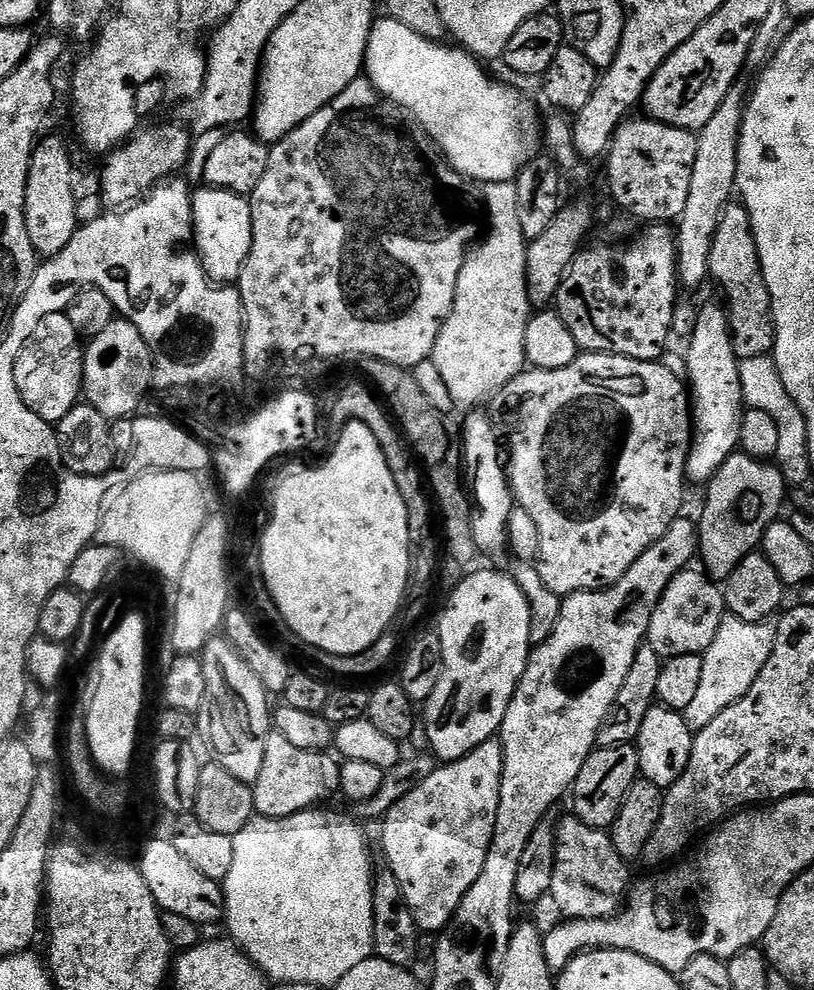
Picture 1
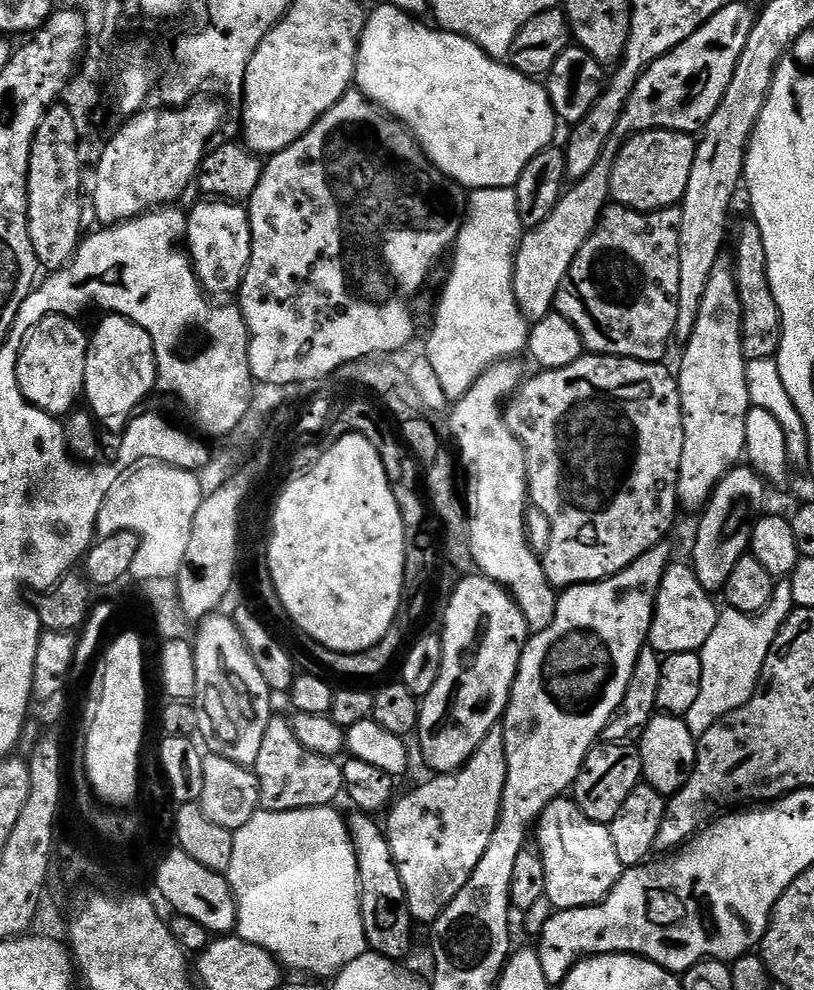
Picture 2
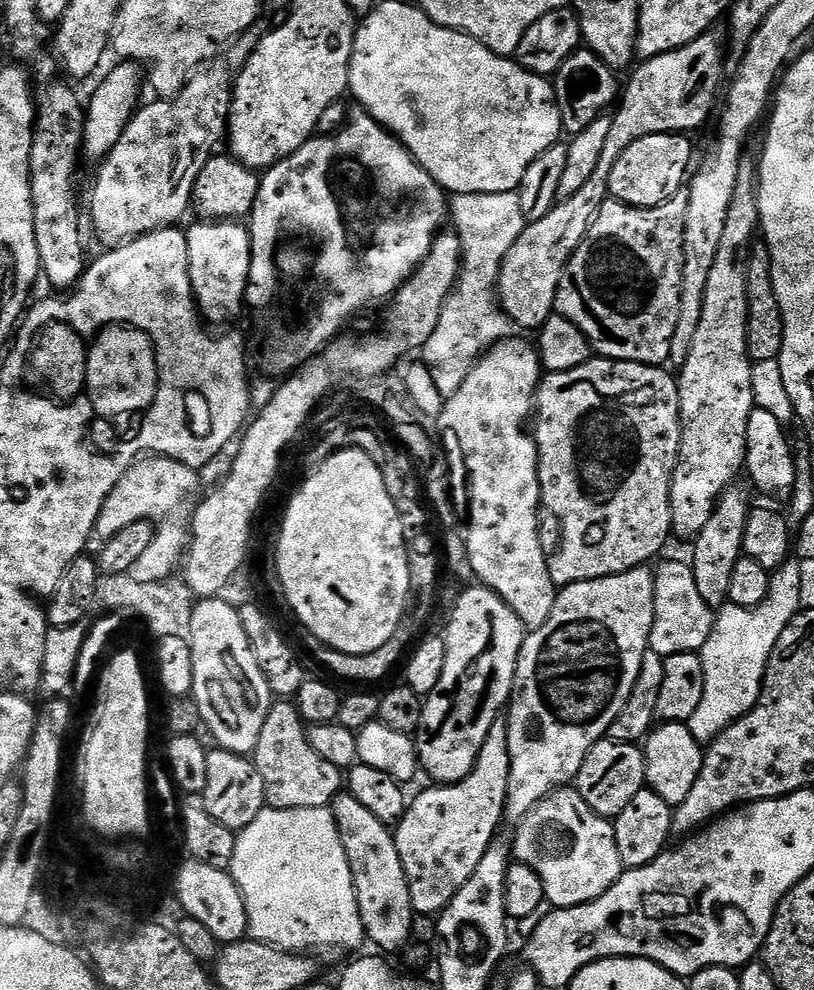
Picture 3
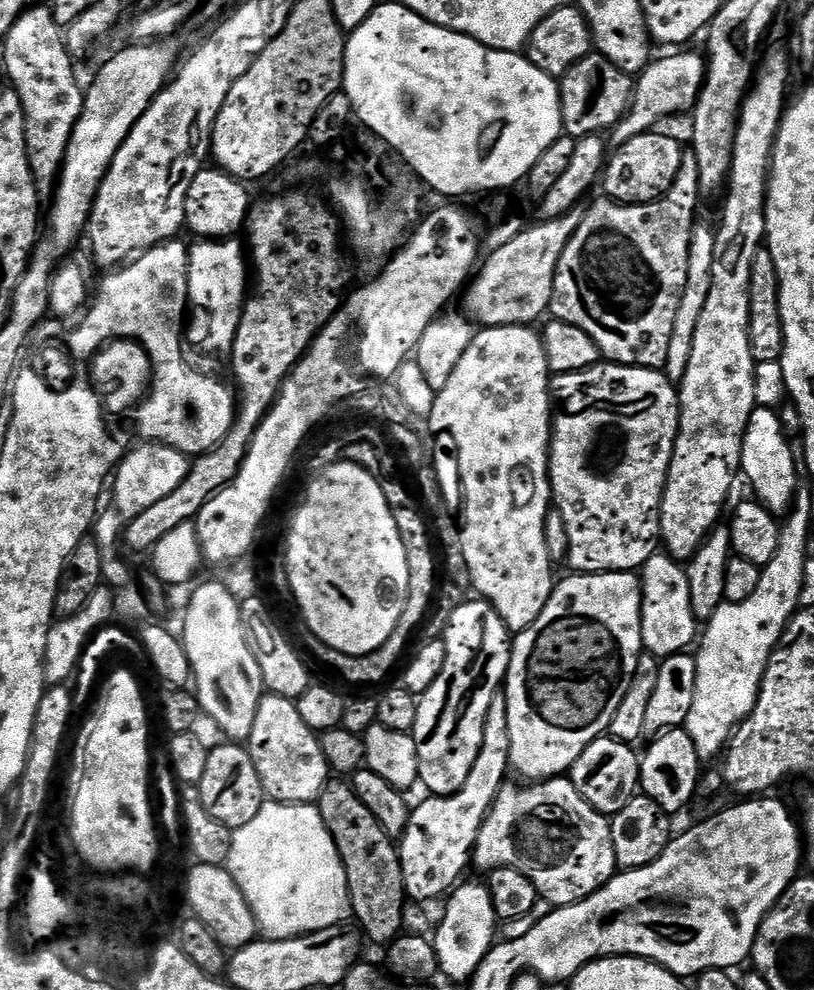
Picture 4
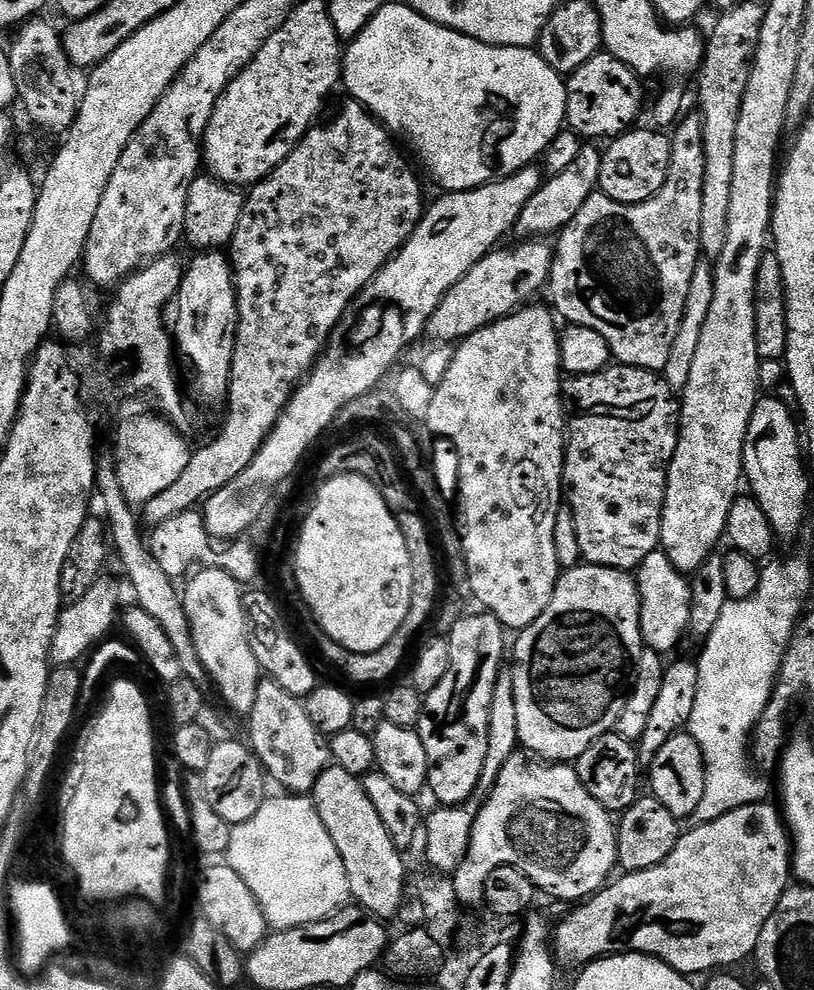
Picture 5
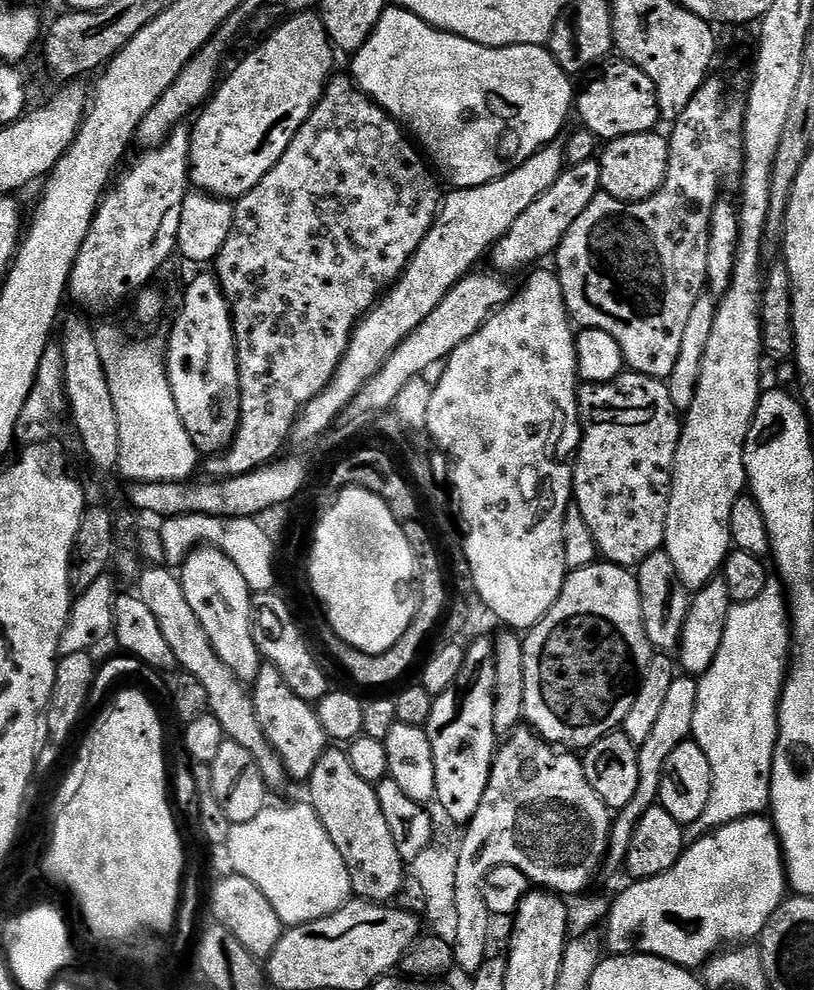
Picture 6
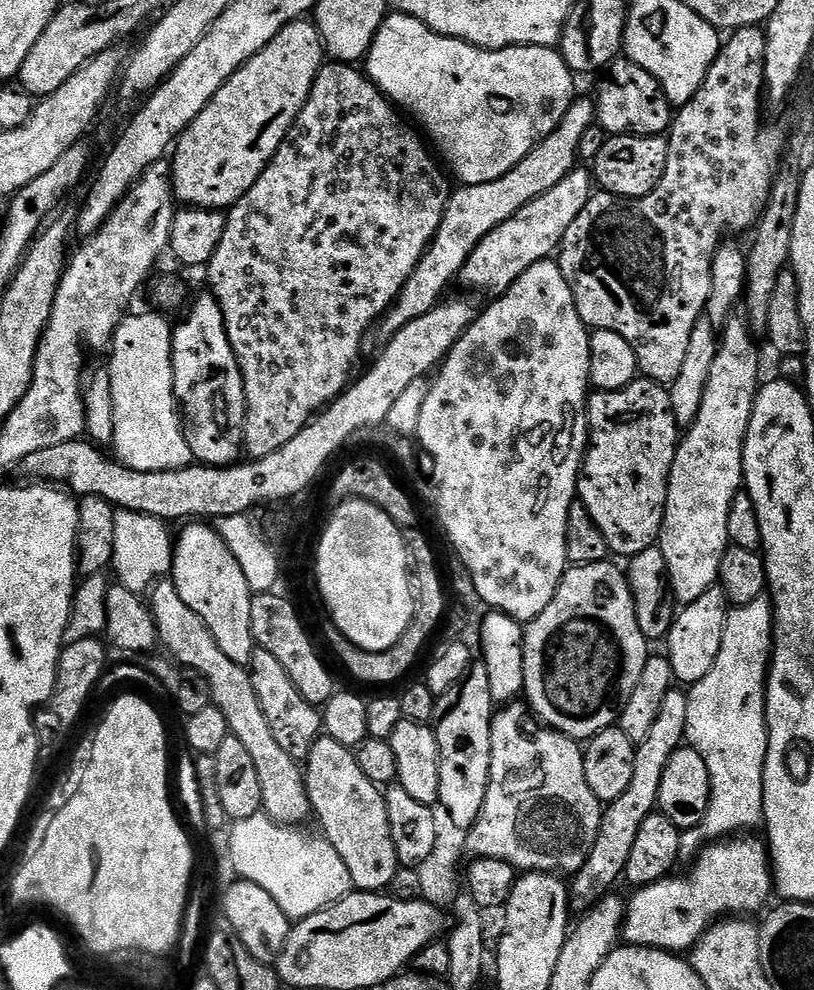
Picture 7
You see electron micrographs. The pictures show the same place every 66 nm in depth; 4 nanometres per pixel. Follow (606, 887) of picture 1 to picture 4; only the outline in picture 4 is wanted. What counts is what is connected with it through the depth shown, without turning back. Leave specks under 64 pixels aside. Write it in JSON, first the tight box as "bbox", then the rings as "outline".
{"bbox":[472,778,618,906],"outline":[[[557,778],[554,780],[542,780],[539,782],[528,782],[519,788],[513,782],[505,783],[500,789],[500,793],[496,796],[495,803],[492,804],[492,811],[488,813],[487,820],[484,821],[484,826],[476,839],[476,848],[472,851],[472,864],[475,867],[480,867],[484,874],[491,873],[494,868],[513,868],[522,874],[526,874],[526,878],[530,878],[530,882],[534,882],[537,893],[541,897],[544,896],[549,900],[549,905],[559,906],[561,904],[577,904],[580,900],[586,899],[588,896],[593,896],[599,888],[603,888],[618,871],[616,863],[616,855],[614,854],[614,842],[612,841],[612,826],[609,817],[603,812],[594,810],[594,806],[590,806],[590,802],[586,802],[586,798],[582,798],[582,794],[572,785],[571,779]]]}

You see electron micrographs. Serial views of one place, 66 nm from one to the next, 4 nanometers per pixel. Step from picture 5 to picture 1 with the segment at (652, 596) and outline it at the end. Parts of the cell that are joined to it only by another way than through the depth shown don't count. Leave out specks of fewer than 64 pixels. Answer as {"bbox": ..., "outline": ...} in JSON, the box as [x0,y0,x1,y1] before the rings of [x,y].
{"bbox":[646,566,724,658],"outline":[[[688,566],[679,572],[652,609],[646,644],[662,658],[686,654],[700,656],[708,649],[710,642],[714,642],[714,634],[718,634],[718,626],[724,621],[723,591],[703,571],[695,572],[694,569]]]}

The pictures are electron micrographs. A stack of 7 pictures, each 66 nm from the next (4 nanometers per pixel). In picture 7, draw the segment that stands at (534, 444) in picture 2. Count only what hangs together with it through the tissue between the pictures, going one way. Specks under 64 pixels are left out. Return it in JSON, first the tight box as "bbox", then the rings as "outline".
{"bbox":[576,378,678,558],"outline":[[[637,378],[622,390],[593,391],[588,398],[588,447],[580,478],[576,482],[577,497],[584,503],[594,526],[602,532],[613,557],[631,558],[653,547],[660,539],[668,497],[668,479],[678,443],[678,425],[668,397],[668,388],[654,380]]]}

